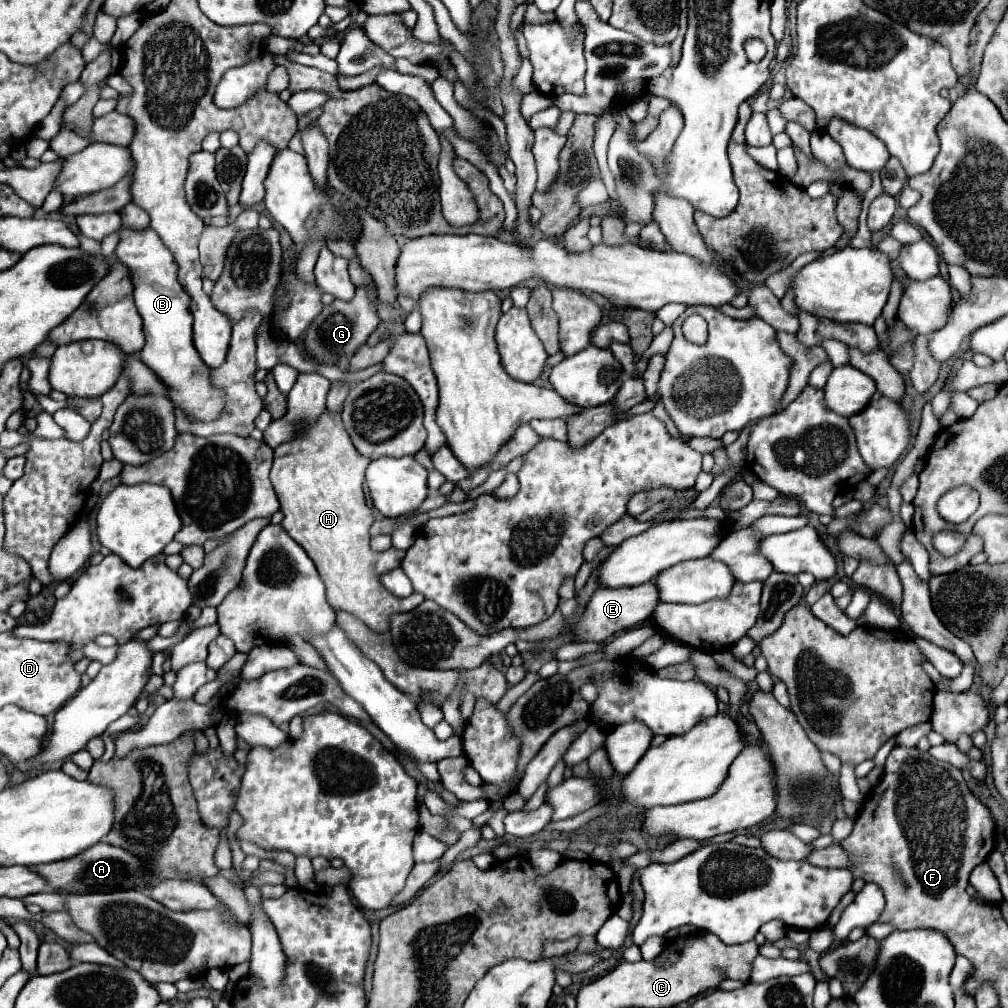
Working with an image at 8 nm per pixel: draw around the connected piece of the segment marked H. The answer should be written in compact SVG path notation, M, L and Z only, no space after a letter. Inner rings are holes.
M321 414L321 422L301 438L301 442L287 442L285 446L275 448L275 460L271 468L271 482L277 492L277 498L281 502L281 512L283 512L283 528L289 536L293 536L309 554L309 558L315 562L325 588L327 588L327 602L335 612L349 612L355 618L359 618L365 626L369 626L373 632L387 632L389 630L389 620L393 614L399 612L409 612L417 608L425 598L423 595L414 592L407 598L397 598L391 594L381 582L379 576L399 568L405 552L397 548L389 548L385 552L375 552L371 550L371 534L369 528L373 524L373 514L367 508L365 492L363 492L363 482L365 482L365 470L369 466L369 460L361 456L355 446L349 440L349 434L343 428L341 414Z

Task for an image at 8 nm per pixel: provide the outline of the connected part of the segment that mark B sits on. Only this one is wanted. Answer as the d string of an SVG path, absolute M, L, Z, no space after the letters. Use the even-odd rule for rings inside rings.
M121 230L121 242L115 250L115 258L125 264L133 274L135 304L143 318L145 346L139 352L159 380L167 386L175 406L179 406L189 418L197 422L215 420L225 406L225 392L211 384L211 368L199 358L193 346L193 314L189 310L189 296L177 282L177 264L161 242L157 232Z

